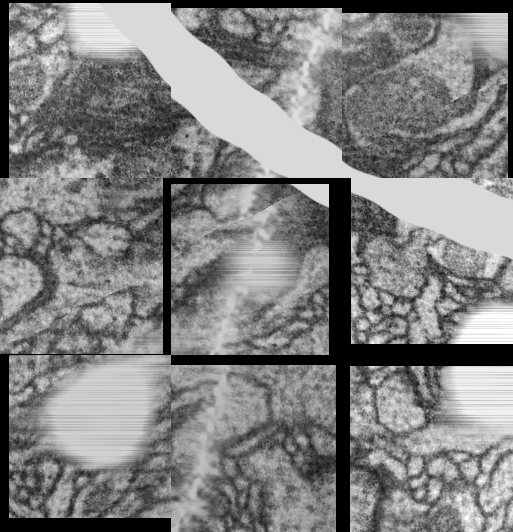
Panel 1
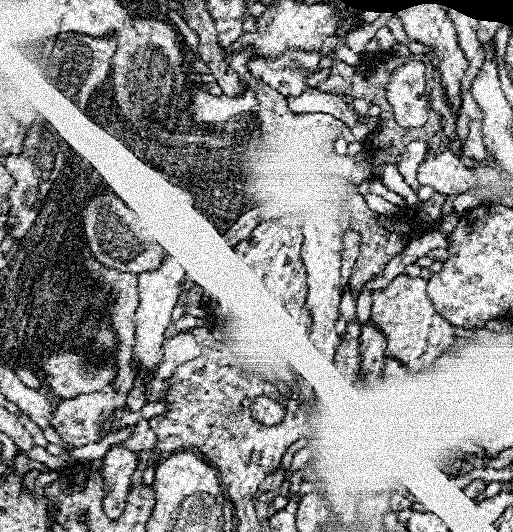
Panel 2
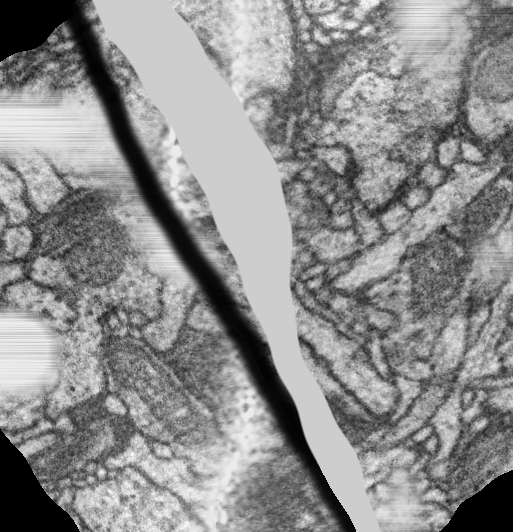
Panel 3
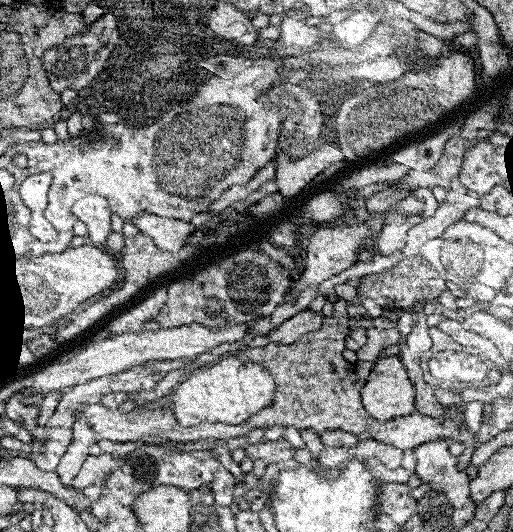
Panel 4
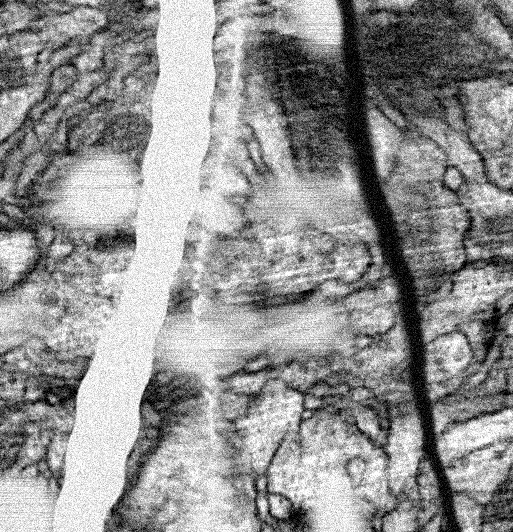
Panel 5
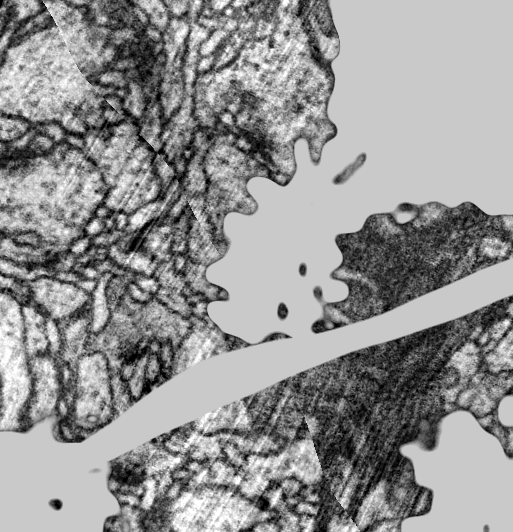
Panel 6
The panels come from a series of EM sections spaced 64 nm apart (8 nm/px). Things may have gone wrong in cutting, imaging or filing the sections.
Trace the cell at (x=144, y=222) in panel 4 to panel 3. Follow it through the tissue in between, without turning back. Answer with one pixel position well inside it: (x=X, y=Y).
(x=341, y=245)

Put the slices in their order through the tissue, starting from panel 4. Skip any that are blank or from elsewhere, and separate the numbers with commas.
4, 1, 2, 6, 5, 3

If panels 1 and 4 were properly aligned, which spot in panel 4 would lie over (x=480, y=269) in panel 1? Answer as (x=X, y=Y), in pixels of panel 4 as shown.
(x=476, y=273)

